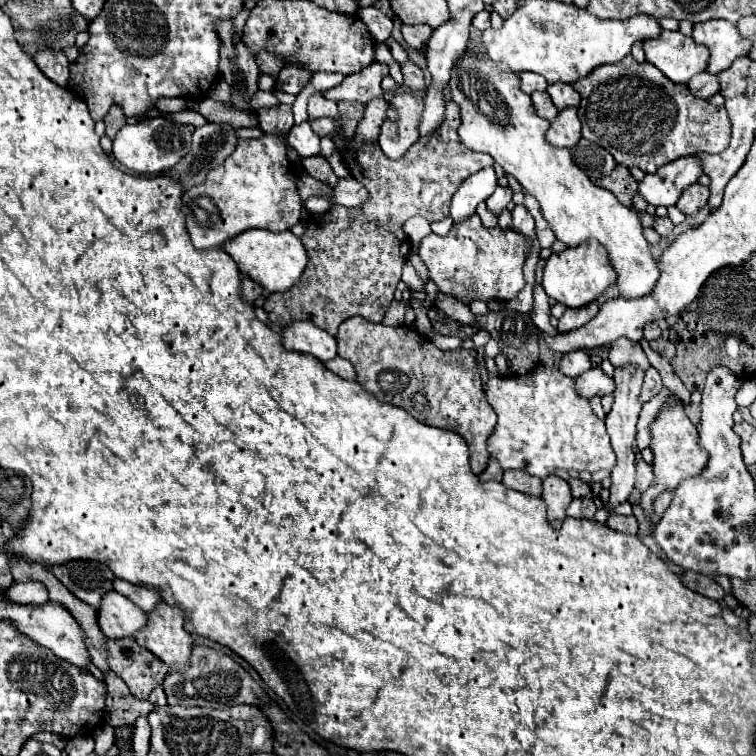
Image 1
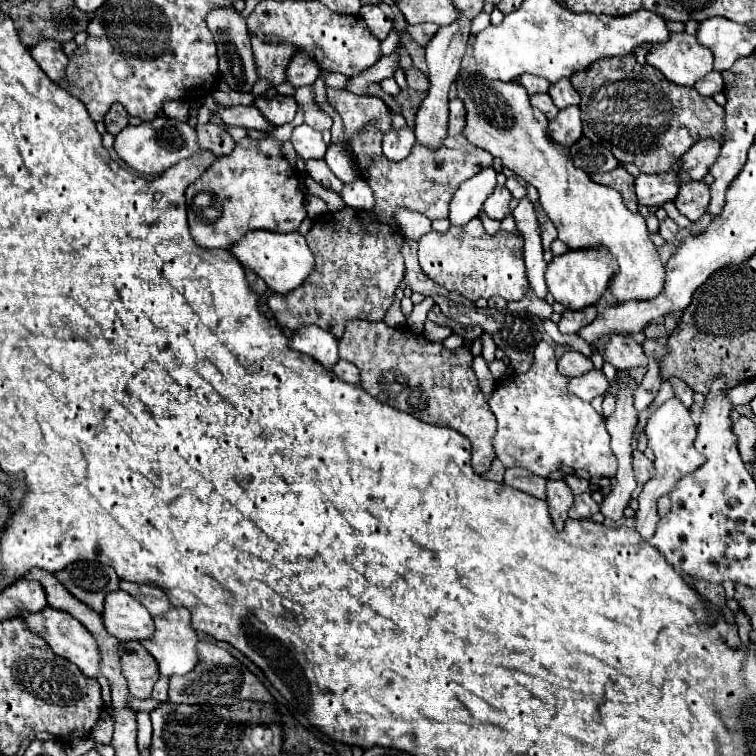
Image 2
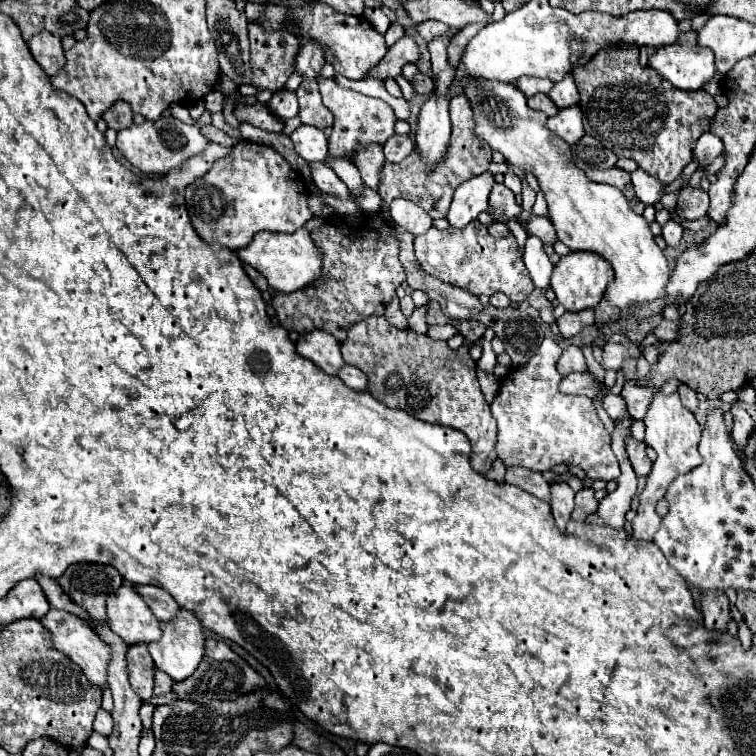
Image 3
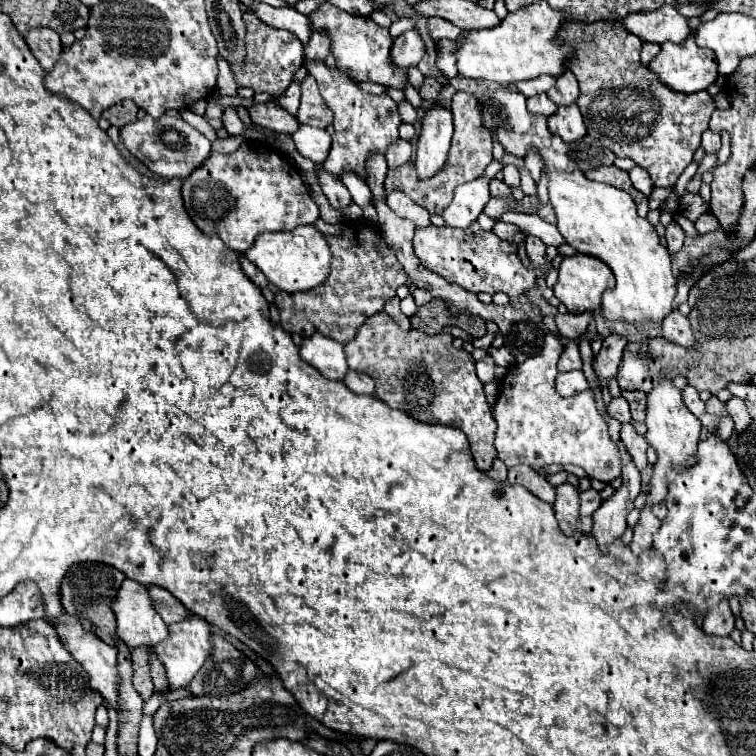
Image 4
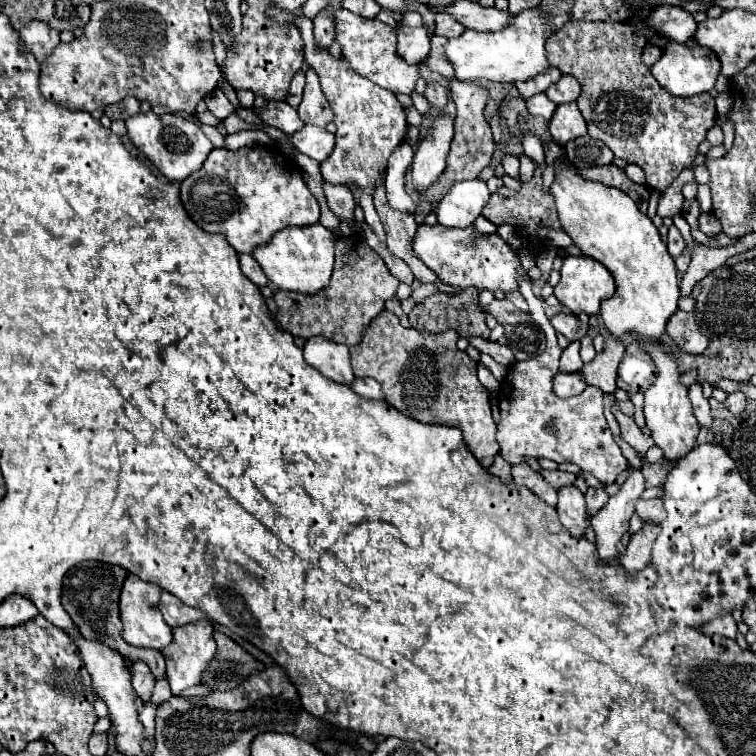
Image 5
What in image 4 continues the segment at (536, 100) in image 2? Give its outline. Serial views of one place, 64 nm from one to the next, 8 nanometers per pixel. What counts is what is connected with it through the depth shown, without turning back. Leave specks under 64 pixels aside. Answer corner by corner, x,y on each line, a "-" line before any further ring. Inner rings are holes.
538,94
538,96
528,98
528,110
530,112
538,112
538,114
544,114
544,116
552,116
556,112
556,108
558,106
546,94

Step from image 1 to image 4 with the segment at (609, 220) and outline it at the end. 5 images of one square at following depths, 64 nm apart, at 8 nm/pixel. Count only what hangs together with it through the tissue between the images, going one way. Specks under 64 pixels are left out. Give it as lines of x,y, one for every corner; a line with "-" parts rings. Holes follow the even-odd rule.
500,86
486,90
486,96
478,96
484,128
492,132
492,140
516,156
526,158
532,148
540,154
546,176
550,204
556,212
558,232
566,244
580,254
590,254
606,262
614,276
616,286
602,296
602,312
608,320
624,320
638,324
660,326
672,312
672,300
676,296
676,276
670,268
668,248
660,246
654,226
640,218
634,200
624,192
608,184
592,182
570,158
570,146
554,136
546,126
546,116
530,114
526,110
526,98
512,88

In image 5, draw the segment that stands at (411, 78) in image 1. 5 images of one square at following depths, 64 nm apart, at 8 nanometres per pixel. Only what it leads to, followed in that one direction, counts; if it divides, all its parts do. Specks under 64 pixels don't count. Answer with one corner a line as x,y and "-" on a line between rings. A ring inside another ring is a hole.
432,82
432,84
428,84
426,86
426,92
424,92
424,98
432,104
432,106
436,106
436,108
440,108
440,110
444,110
444,106
446,106
446,88
442,86
442,84
438,84
438,82

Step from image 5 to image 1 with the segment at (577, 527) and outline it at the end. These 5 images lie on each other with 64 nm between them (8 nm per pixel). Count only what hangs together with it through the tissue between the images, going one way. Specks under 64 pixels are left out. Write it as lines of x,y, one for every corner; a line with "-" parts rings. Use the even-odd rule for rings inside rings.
546,476
542,480
542,500
546,500
546,514
552,528
560,528
566,518
566,508
572,502
570,486
560,476

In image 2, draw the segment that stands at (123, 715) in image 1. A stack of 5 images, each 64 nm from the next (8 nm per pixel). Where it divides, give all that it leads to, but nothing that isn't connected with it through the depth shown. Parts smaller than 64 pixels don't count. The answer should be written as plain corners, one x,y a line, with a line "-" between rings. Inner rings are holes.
134,696
128,698
128,708
132,708
134,712
152,712
158,704
159,702
152,700
152,698
148,698
148,700
138,700

